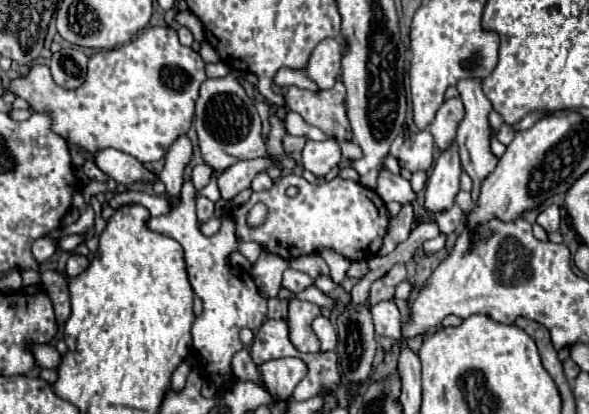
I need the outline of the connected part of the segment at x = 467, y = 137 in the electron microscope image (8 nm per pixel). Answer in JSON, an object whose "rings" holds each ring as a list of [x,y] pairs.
{"rings":[[[463,78],[457,82],[457,90],[459,90],[459,98],[465,106],[465,118],[461,120],[461,124],[457,128],[457,146],[459,146],[459,154],[461,154],[461,166],[473,178],[471,196],[473,196],[473,200],[477,200],[481,180],[485,178],[485,174],[493,172],[493,168],[497,166],[497,158],[489,150],[489,112],[493,110],[493,104],[481,90],[481,78]]]}

